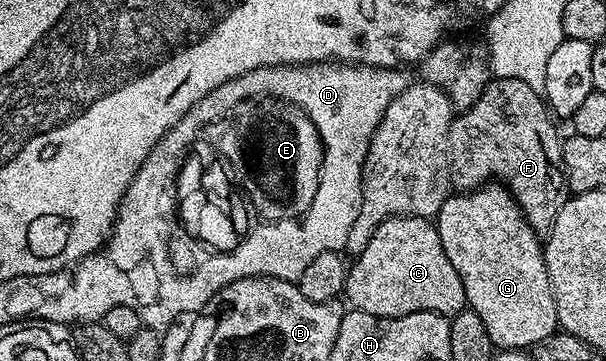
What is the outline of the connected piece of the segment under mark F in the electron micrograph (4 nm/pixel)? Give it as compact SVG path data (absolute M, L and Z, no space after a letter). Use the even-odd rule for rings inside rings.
M493 78L484 87L484 92L480 95L480 100L470 109L459 112L453 118L450 129L448 130L448 182L457 192L467 193L474 191L479 187L485 186L489 182L488 175L493 175L493 180L499 181L503 186L507 187L508 192L512 194L512 200L520 207L520 212L524 214L524 219L530 225L530 229L534 229L537 235L544 237L551 231L554 221L560 212L560 206L564 204L566 192L568 191L568 181L564 178L564 149L562 146L562 135L556 132L557 124L554 122L553 116L550 114L541 92L530 89L530 85L526 85L526 81L518 81L517 79L497 79Z

